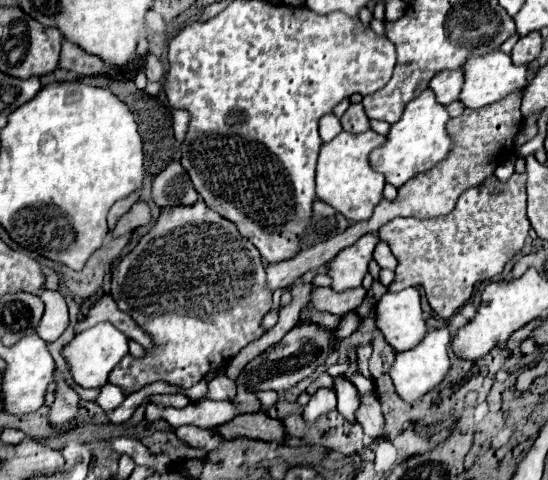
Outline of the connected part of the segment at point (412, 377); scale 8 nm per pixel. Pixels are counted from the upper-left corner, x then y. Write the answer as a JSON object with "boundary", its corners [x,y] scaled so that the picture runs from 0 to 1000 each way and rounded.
{"boundary":[[[803,683],[803,688],[785,688],[766,708],[766,717],[759,717],[755,725],[723,738],[723,750],[712,763],[712,788],[715,788],[723,821],[734,833],[755,838],[755,833],[770,829],[777,817],[785,817],[788,808],[796,808],[807,796],[807,788],[821,771],[818,721],[821,721],[821,692],[814,683]]]}

